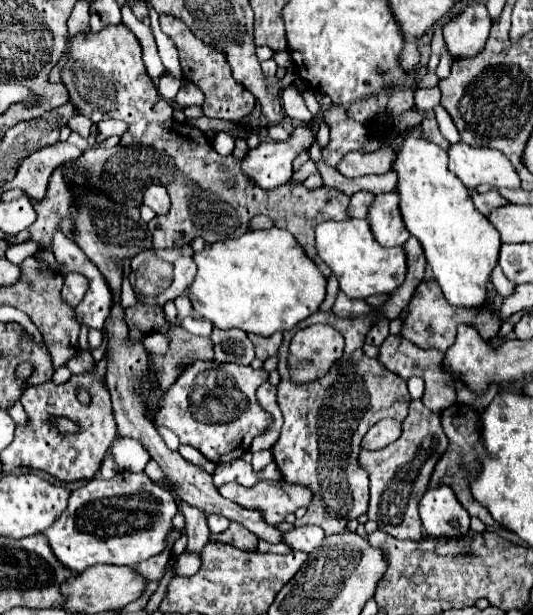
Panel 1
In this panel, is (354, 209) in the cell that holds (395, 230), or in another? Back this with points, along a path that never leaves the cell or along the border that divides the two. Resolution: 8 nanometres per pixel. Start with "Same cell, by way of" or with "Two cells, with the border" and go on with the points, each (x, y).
Two cells, with the border (367, 218), (367, 215), (369, 214), (369, 209), (371, 208), (371, 205), (375, 202), (376, 194)

